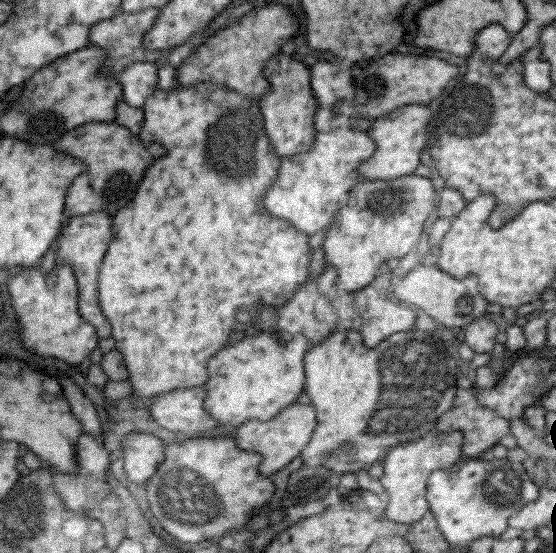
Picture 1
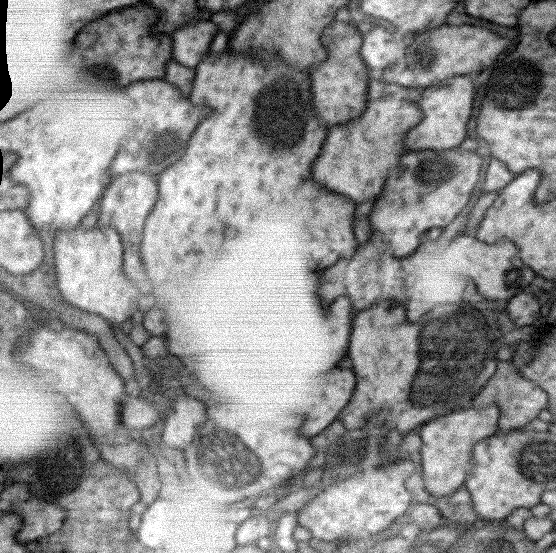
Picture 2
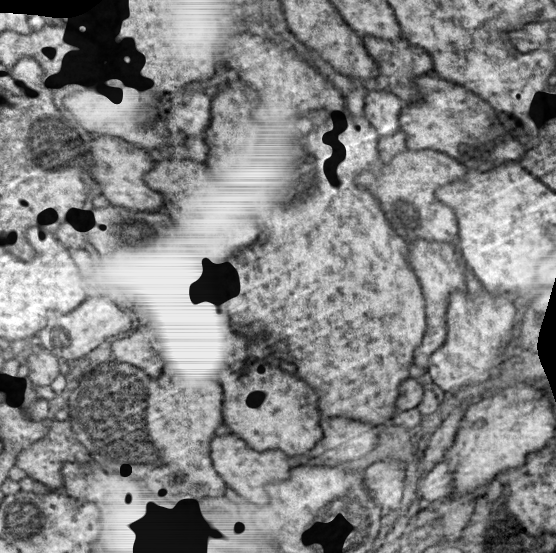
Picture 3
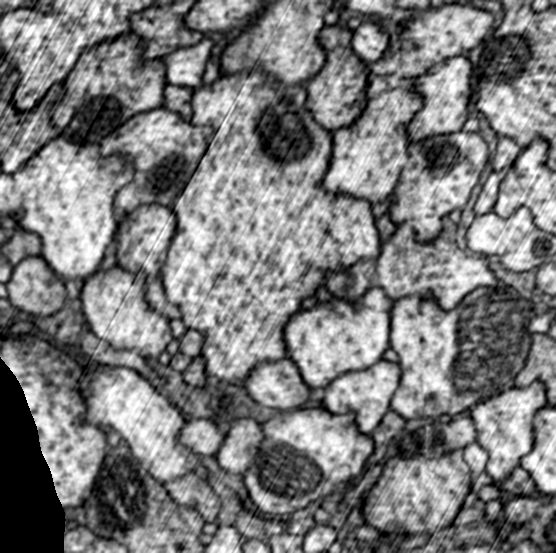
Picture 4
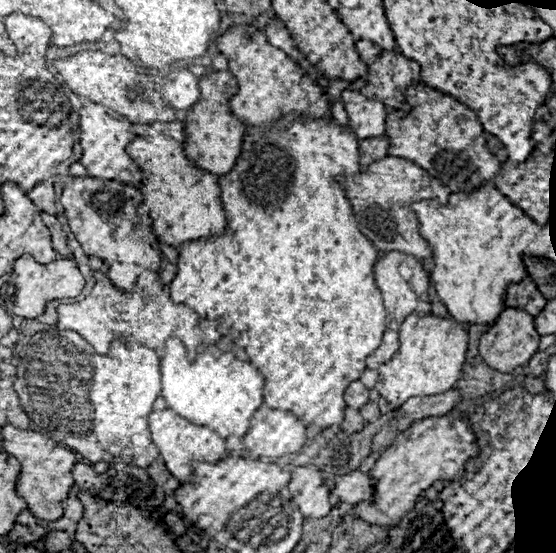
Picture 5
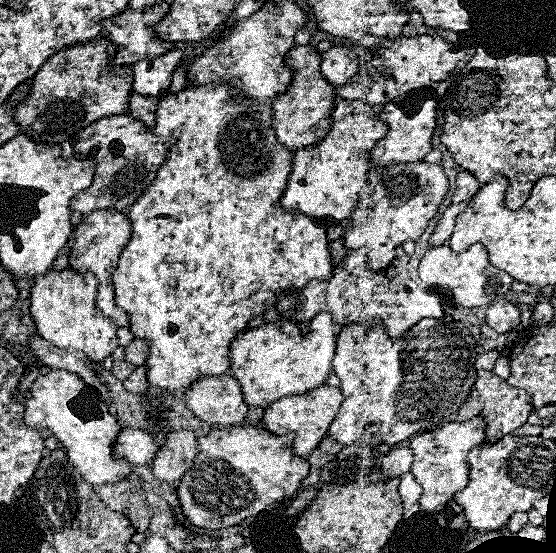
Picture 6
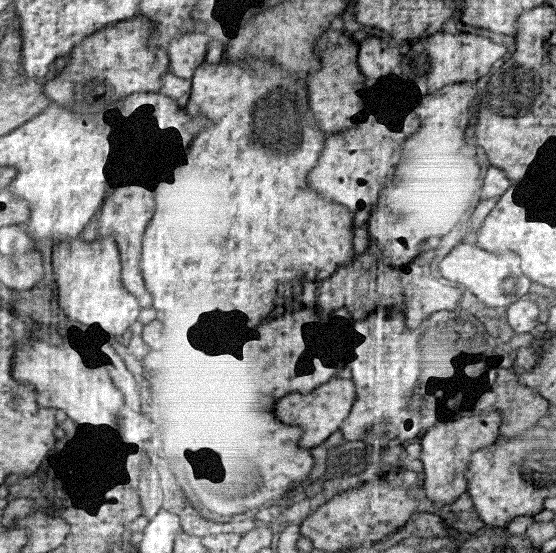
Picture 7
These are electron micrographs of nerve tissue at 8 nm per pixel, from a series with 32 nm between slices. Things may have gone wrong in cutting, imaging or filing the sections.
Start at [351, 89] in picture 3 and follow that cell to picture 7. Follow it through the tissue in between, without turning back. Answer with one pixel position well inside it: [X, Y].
[215, 51]

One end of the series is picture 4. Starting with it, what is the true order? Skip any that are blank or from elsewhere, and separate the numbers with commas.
4, 6, 5, 2, 7, 1, 3

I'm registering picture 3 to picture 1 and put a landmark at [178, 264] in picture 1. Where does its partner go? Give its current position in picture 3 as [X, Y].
[345, 293]

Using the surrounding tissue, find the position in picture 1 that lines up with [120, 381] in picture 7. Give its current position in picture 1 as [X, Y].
[80, 412]

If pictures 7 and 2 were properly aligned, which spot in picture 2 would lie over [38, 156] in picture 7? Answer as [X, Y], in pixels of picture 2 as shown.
[42, 141]

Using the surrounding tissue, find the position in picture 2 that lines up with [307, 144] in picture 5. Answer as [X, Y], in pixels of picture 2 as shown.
[244, 82]

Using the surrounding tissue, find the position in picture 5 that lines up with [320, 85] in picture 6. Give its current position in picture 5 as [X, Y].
[199, 111]

